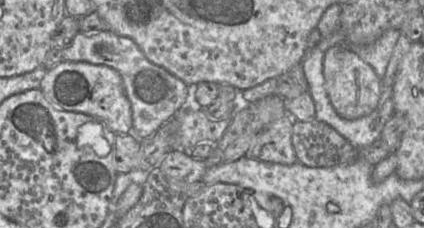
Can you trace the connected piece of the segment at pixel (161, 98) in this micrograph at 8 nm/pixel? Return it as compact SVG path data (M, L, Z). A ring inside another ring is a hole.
M109 29L97 33L78 32L63 48L63 60L106 65L121 76L127 98L131 103L132 129L142 138L152 136L188 102L188 86L166 69L150 62L137 44L128 37Z

